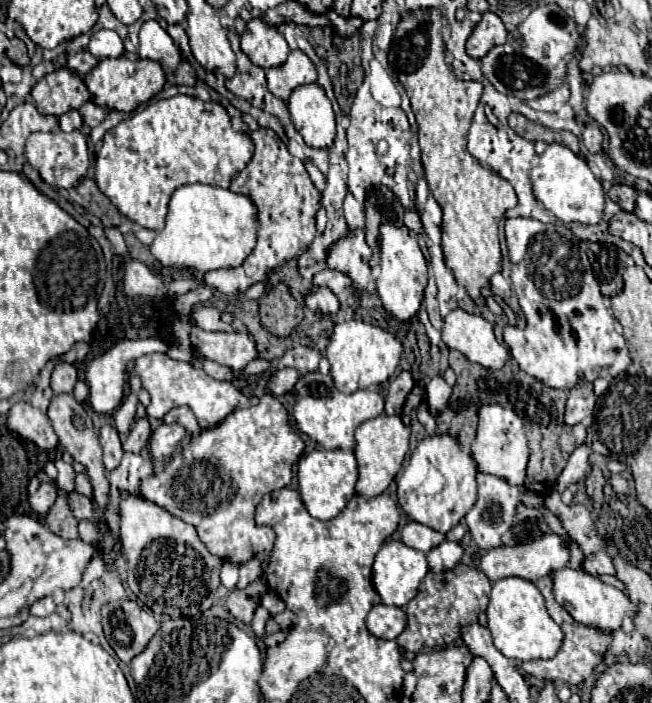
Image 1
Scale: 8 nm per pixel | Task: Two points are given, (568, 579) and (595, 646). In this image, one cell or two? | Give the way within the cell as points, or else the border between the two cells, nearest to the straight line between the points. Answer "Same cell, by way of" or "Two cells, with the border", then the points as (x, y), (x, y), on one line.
Two cells, with the border (551, 576), (554, 581), (553, 590), (556, 601), (578, 623), (613, 636)

